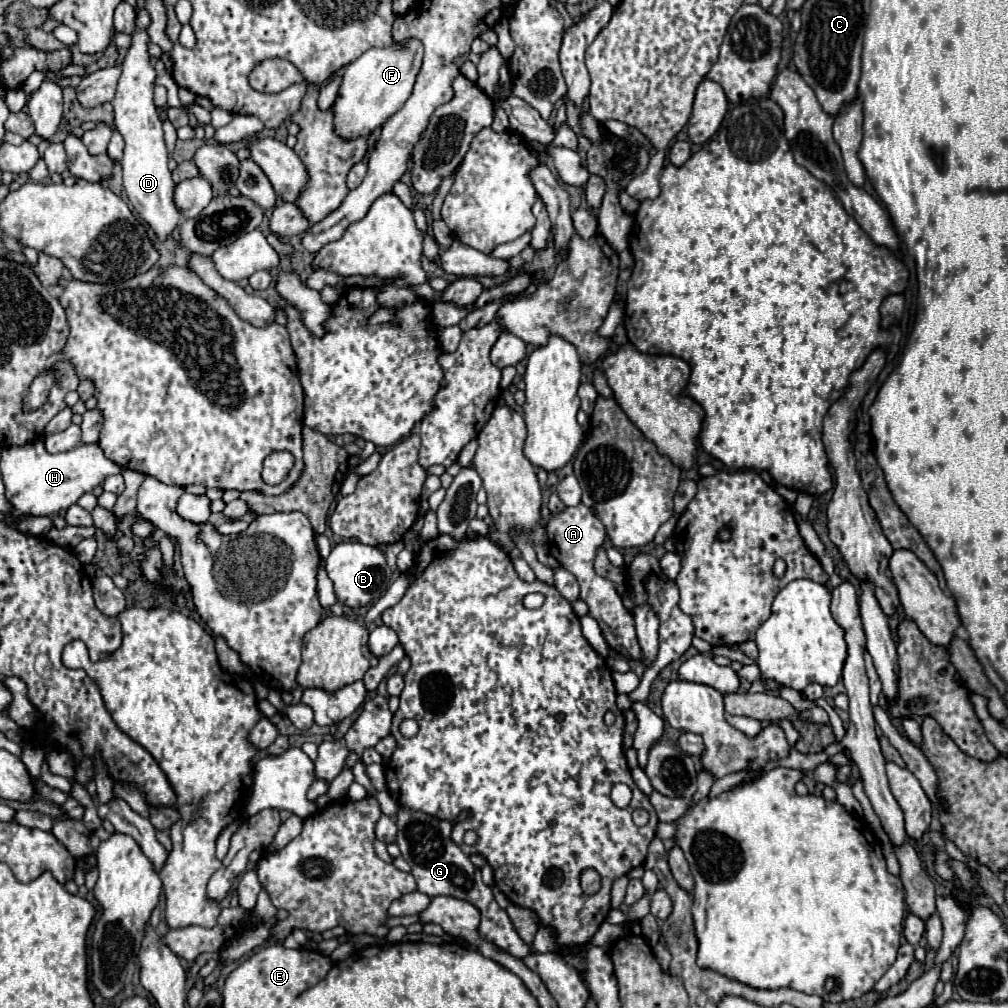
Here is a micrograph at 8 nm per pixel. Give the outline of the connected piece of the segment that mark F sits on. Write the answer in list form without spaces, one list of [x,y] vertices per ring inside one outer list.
[[[410,40],[406,46],[394,44],[384,50],[368,50],[350,66],[346,66],[342,74],[342,84],[332,104],[334,132],[342,140],[370,136],[408,100],[420,64],[422,64],[422,44],[418,44],[418,40]]]

